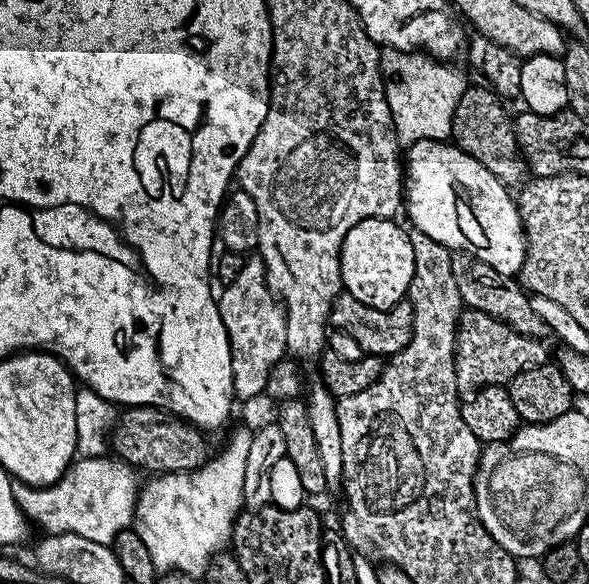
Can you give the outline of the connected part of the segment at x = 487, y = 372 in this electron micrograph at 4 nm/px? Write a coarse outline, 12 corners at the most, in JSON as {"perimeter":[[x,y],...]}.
{"perimeter":[[475,308],[458,317],[459,389],[547,363],[541,339]]}

